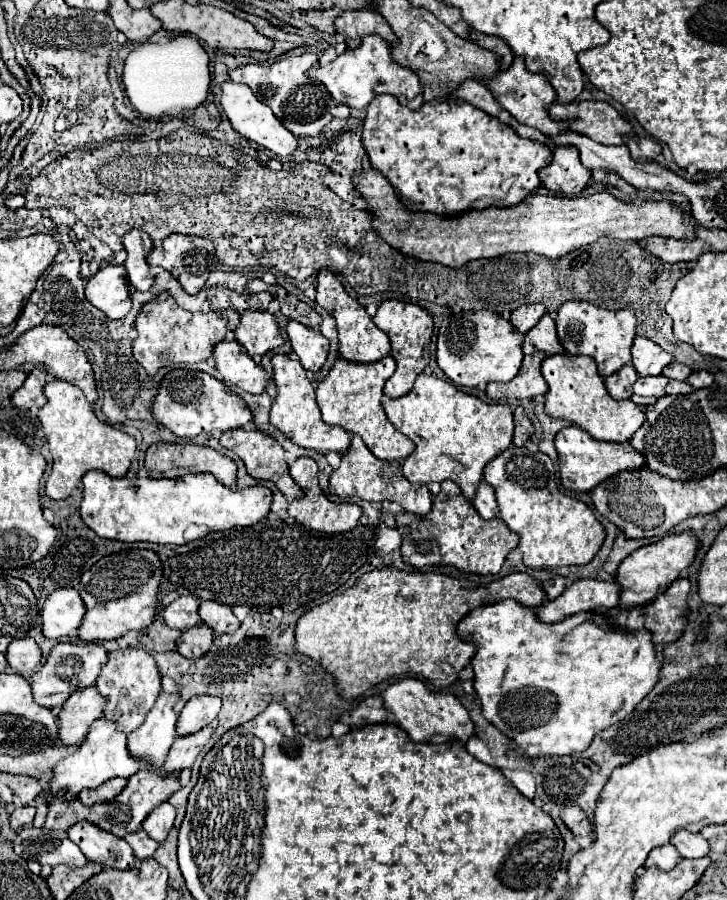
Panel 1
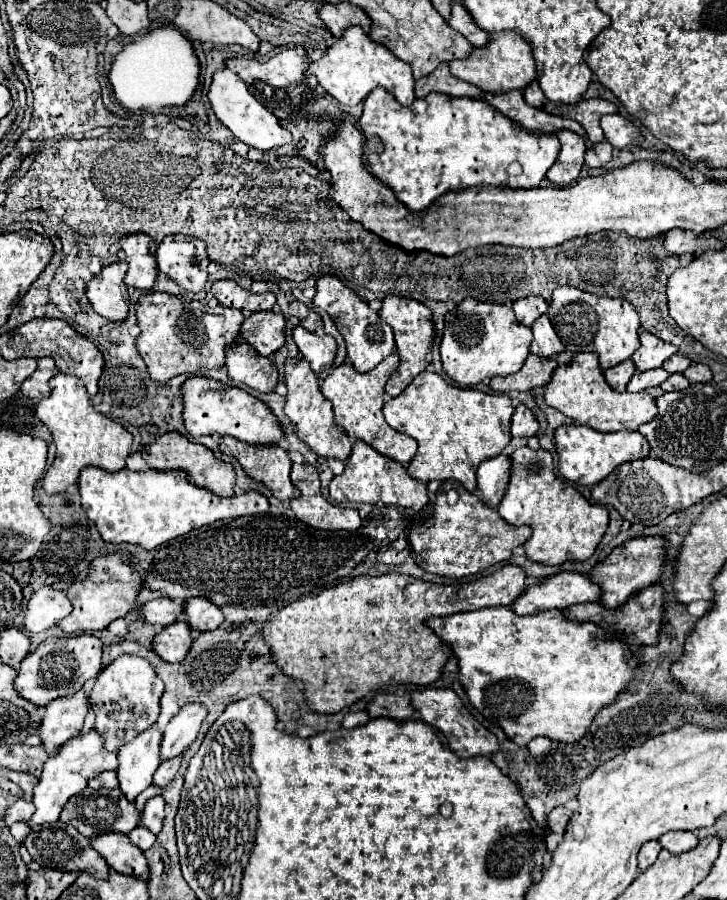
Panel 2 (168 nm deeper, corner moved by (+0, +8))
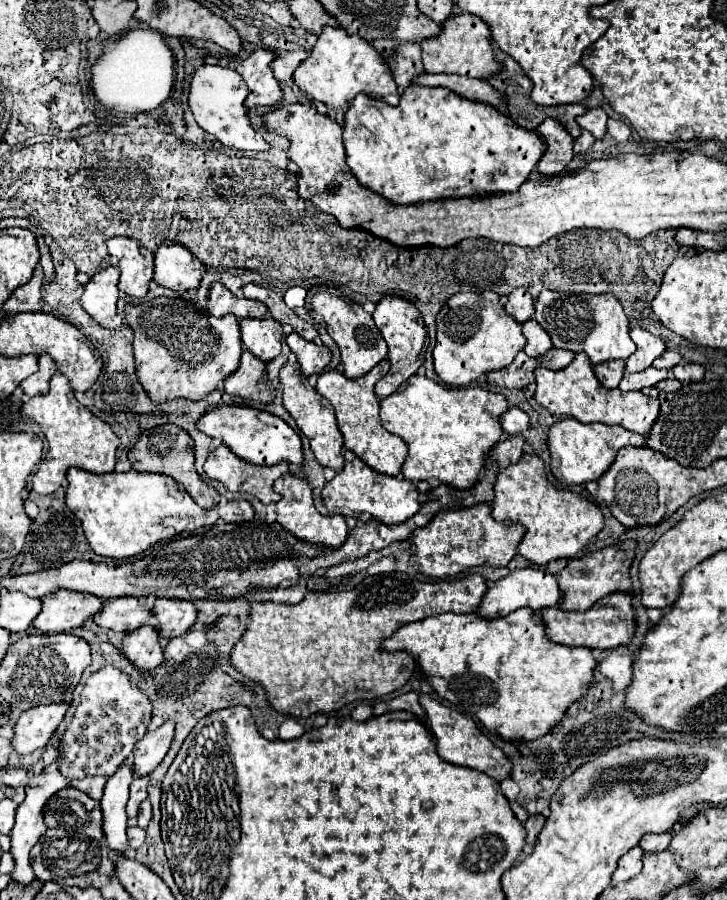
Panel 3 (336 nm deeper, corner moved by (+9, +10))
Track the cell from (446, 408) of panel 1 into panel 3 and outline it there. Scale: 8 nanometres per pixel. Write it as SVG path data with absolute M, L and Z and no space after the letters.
M418 374L408 378L398 392L380 400L382 426L408 444L404 478L412 482L436 478L458 490L476 484L486 456L502 436L500 416L506 410L508 402L502 394L484 388L450 388Z

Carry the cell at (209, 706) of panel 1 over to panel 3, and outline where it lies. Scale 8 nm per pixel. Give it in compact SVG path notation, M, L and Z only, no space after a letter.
M164 722L156 732L148 732L132 750L132 772L134 776L148 776L162 762L170 748L174 734L172 722Z

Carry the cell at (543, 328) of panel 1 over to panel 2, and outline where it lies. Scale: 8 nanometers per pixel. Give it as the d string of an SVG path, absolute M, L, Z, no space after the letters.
M547 314L539 316L533 322L531 330L533 330L533 342L531 342L531 352L533 354L537 354L537 356L551 356L555 352L565 350L563 342L557 338L557 334L555 334Z

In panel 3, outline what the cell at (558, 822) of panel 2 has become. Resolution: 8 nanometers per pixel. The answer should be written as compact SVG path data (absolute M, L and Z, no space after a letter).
M530 816L530 818L524 822L524 828L526 828L526 844L534 844L534 842L536 842L536 836L540 834L544 822L546 822L546 820L544 820L542 816Z

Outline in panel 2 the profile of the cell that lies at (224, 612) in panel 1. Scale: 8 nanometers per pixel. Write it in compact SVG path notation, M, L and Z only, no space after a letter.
M189 598L185 602L185 614L187 622L193 630L215 630L223 624L223 612L219 606L215 606L209 598Z

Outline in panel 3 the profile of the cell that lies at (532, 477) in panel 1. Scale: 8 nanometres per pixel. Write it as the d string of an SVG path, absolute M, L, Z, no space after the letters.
M522 454L516 464L502 468L494 492L494 520L512 520L526 526L526 534L518 546L518 552L538 566L544 566L550 560L576 558L578 552L604 528L600 508L592 500L570 490L558 490L558 486L546 478L544 462L536 454Z

